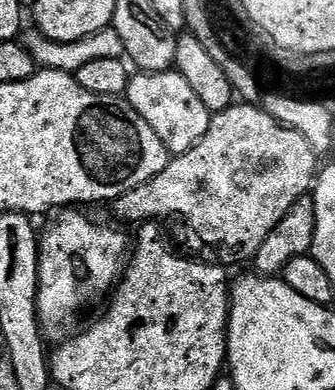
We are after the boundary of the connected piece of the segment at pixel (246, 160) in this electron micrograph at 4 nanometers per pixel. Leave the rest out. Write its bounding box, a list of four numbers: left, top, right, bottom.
[111,105,319,261]

